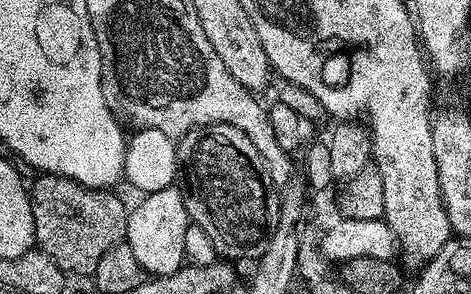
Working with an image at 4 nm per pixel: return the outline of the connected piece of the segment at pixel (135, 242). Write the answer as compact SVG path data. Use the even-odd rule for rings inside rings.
M177 186L155 190L142 195L140 199L142 200L137 205L132 205L126 222L125 240L129 245L131 254L135 254L135 259L138 260L139 266L150 277L175 274L187 260L185 243L187 242L187 234L191 231L191 212L187 207L187 200L185 204L185 196L177 189Z

